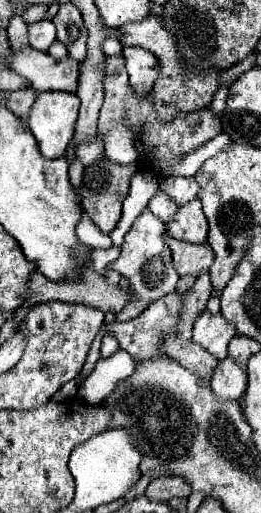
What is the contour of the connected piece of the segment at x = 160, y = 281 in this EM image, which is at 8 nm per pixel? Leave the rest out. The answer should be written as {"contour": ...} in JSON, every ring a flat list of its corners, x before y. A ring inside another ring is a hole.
{"contour":[[143,209,143,213,135,219,133,227,125,235,125,243,121,247,121,257,115,263,111,263,111,267,115,271,119,271,129,281,129,285,135,293,135,299,139,303,129,303,121,313,117,313,115,315,117,323,125,323,129,319,135,319,139,313,143,313,143,309,149,303,175,291,179,275,175,275,175,267,171,261,171,249,167,247,165,233,167,233,165,223,161,219,157,219,149,209]]}

